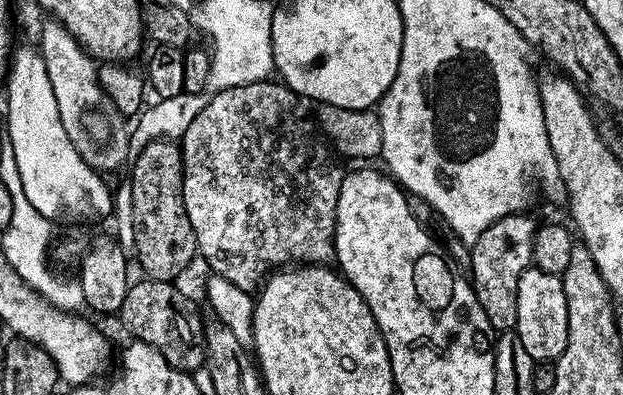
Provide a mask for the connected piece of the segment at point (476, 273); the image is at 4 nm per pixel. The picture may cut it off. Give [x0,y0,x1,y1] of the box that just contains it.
[469,212,537,331]

